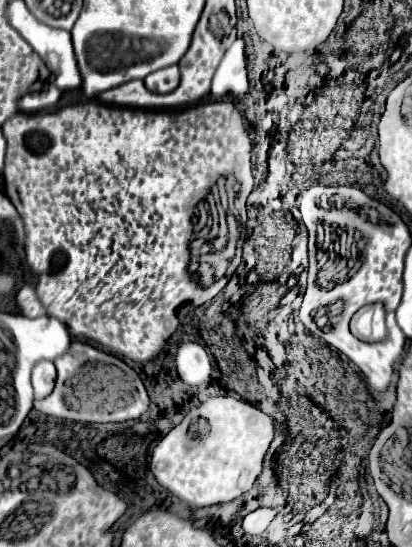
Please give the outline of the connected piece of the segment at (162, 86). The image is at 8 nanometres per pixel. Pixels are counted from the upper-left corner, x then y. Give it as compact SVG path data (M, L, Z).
M169 65L145 77L145 85L153 93L171 93L179 85L179 65Z

